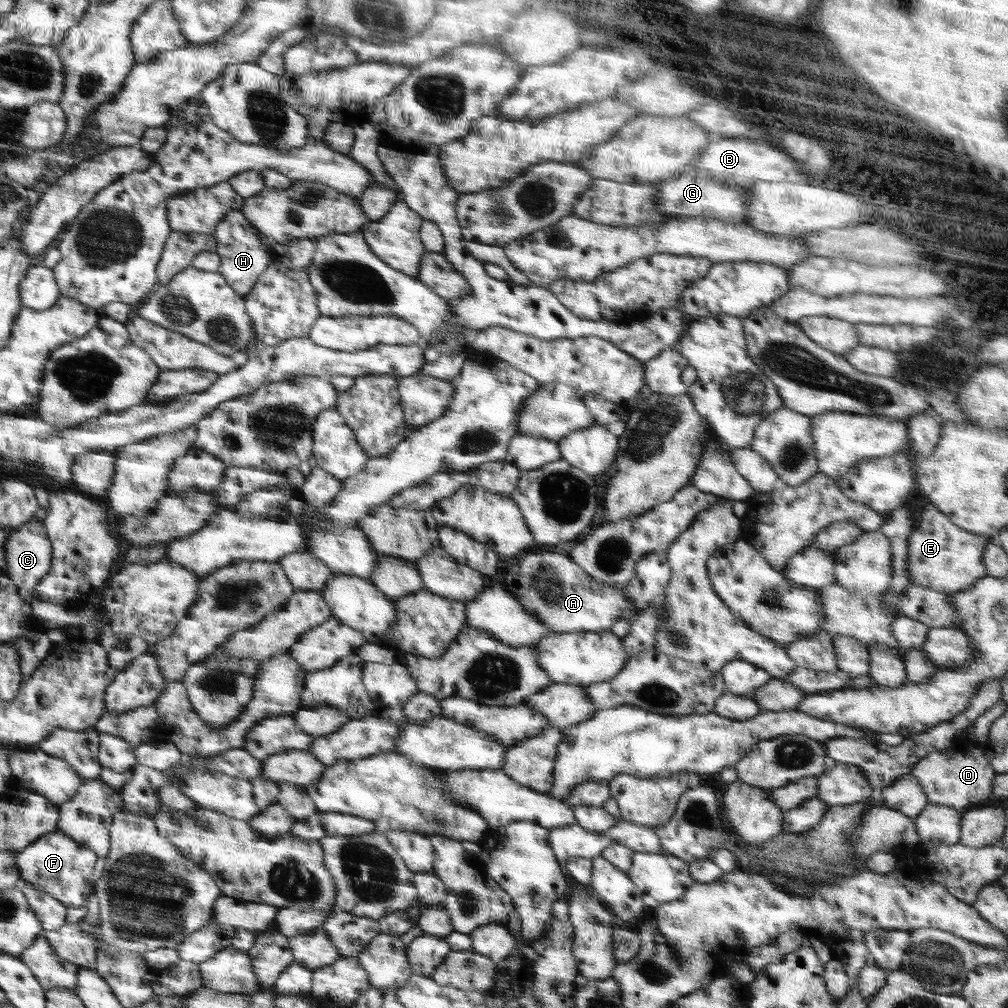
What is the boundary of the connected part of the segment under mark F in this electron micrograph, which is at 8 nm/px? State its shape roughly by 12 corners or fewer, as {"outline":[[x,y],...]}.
{"outline":[[58,830],[15,854],[21,883],[82,907],[98,854]]}

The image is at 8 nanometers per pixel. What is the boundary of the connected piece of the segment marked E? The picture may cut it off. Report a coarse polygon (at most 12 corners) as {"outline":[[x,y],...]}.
{"outline":[[929,503],[909,540],[912,585],[948,593],[986,576],[992,537]]}

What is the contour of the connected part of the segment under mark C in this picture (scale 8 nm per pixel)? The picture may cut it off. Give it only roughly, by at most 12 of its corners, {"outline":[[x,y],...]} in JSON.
{"outline":[[41,520],[8,536],[7,576],[28,598],[53,549]]}

